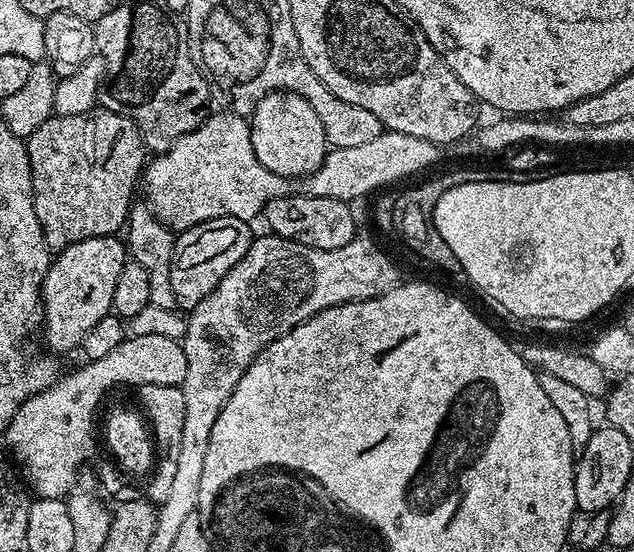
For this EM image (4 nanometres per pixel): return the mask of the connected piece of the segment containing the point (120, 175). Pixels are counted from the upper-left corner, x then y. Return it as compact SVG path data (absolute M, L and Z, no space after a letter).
M94 109L86 115L50 115L27 140L29 164L33 174L35 217L43 229L50 252L60 253L79 241L91 237L117 235L126 226L129 209L134 202L133 186L139 183L147 163L143 136L131 120L114 111Z

